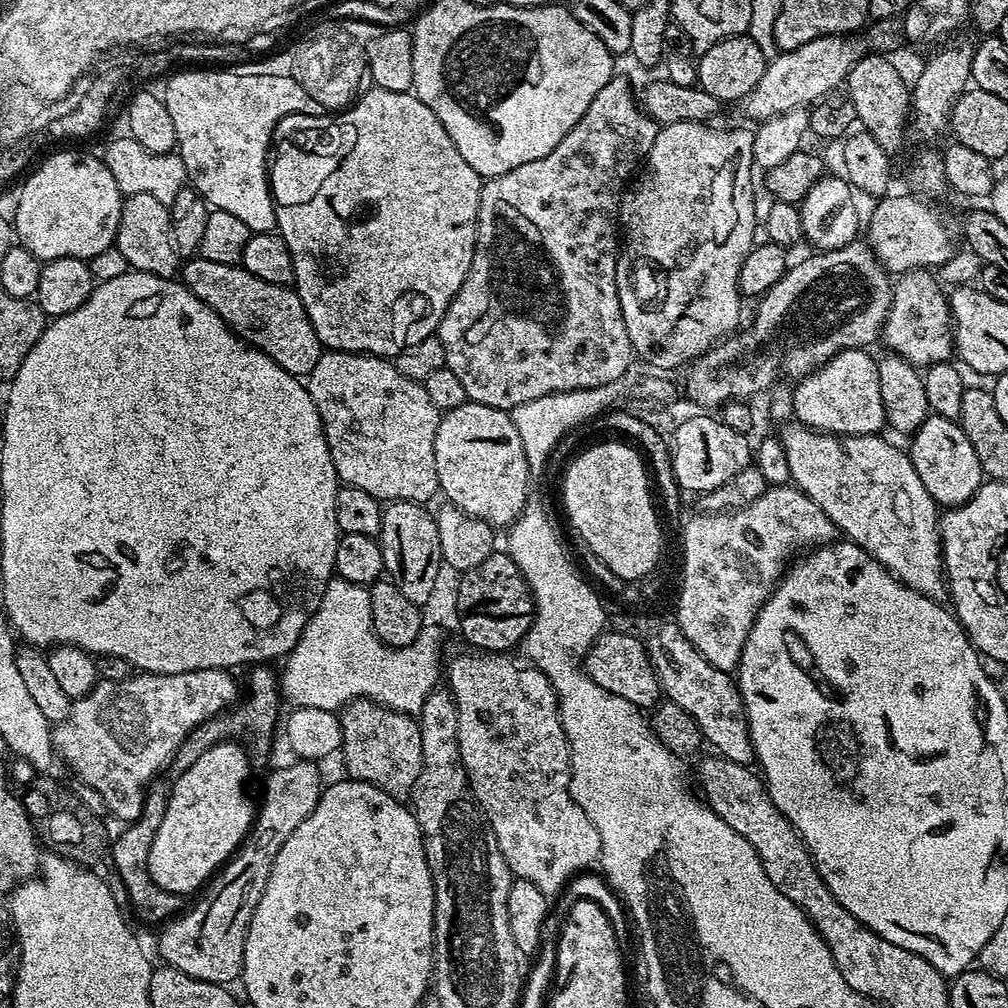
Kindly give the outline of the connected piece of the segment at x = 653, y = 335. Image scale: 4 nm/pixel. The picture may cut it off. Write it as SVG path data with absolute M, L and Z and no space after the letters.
M698 120L663 125L656 133L654 146L650 146L648 158L642 171L624 189L624 197L620 199L622 247L616 257L618 302L622 310L622 318L626 322L626 334L630 334L630 346L633 353L639 359L641 356L652 368L678 367L677 369L679 369L695 360L697 356L701 356L703 352L710 351L714 345L733 335L741 327L740 275L742 274L742 262L746 262L746 254L750 254L750 250L754 246L752 239L754 238L755 226L758 223L756 196L752 193L752 172L754 173L752 132L744 128L711 128L712 126L711 123Z

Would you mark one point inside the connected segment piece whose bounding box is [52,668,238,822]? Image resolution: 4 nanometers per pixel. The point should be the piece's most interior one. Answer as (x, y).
(121, 734)

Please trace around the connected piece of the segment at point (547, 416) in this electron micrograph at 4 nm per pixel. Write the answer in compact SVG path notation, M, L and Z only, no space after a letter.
M630 370L614 382L606 382L606 386L546 394L546 398L534 398L534 402L522 402L522 406L514 406L510 409L514 430L518 430L518 438L522 438L522 450L526 450L529 469L543 469L554 446L558 446L558 442L567 432L575 432L581 427L579 424L587 425L597 416L603 416L615 405L612 404L615 400L622 399L624 394L631 390L635 380L635 371Z

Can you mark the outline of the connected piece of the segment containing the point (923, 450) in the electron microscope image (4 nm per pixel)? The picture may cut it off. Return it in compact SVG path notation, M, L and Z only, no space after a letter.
M930 414L922 422L922 426L918 426L918 430L911 433L910 440L914 470L918 478L922 478L922 486L926 486L937 505L950 509L958 504L965 504L980 489L980 485L985 483L986 477L978 462L978 454L974 454L970 438L966 438L956 420Z

